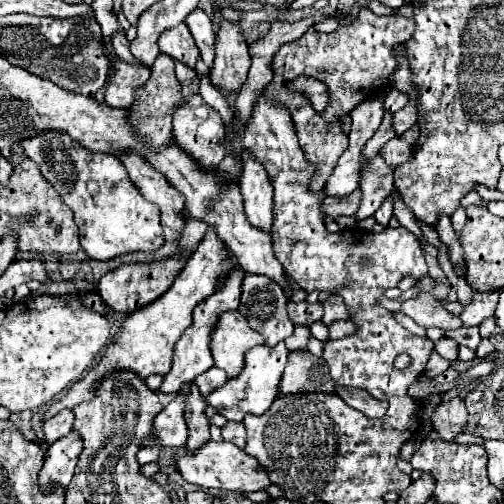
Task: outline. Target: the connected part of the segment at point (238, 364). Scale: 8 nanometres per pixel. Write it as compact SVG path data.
M224 311L214 325L210 335L210 351L214 357L214 365L224 369L232 379L244 367L244 353L256 345L262 345L264 337L252 331L242 319L240 311Z

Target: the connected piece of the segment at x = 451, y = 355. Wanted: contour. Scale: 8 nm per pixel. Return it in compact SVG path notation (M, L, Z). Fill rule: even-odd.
M442 337L442 339L436 341L436 353L452 363L452 361L458 359L458 343L454 343L454 341Z

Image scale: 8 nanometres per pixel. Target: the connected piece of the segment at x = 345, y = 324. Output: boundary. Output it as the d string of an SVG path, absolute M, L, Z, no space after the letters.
M338 321L338 323L332 323L328 325L330 327L330 339L342 339L342 337L348 337L356 331L356 325L354 321Z

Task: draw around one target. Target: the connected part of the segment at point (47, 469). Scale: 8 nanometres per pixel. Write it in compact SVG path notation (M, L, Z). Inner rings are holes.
M70 431L68 435L60 437L58 441L54 441L48 447L46 461L40 471L40 473L50 473L50 479L40 475L40 485L42 485L44 493L48 493L52 489L50 481L58 483L62 487L66 487L72 481L74 467L76 467L80 453L82 453L82 439L78 439L76 431Z

